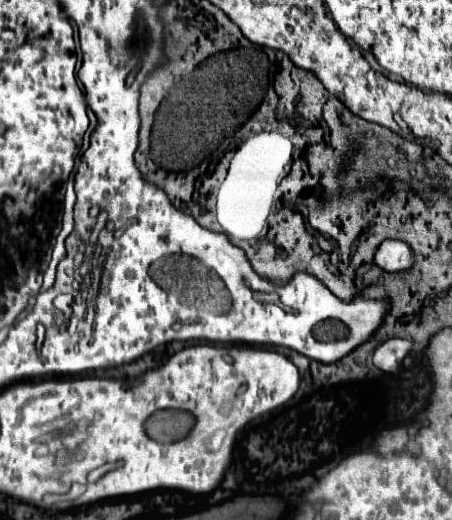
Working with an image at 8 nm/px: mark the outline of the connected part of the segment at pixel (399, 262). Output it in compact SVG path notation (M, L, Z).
M385 240L375 252L375 264L387 272L407 270L413 264L413 254L405 242Z

